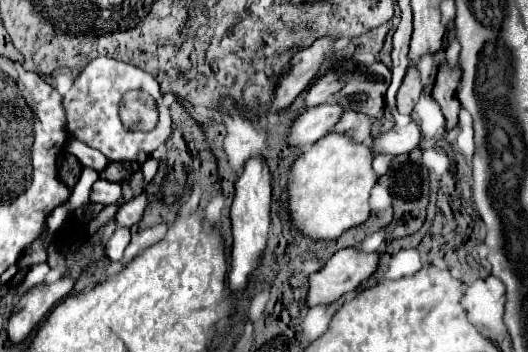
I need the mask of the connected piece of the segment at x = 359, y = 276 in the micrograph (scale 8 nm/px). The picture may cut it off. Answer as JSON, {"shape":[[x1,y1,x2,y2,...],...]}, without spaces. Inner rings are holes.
{"shape":[[345,248,335,252,327,264,309,276,309,292,305,306,313,308,319,304,333,304,345,292,355,290,377,270,379,256,375,252,365,254,357,248]]}

